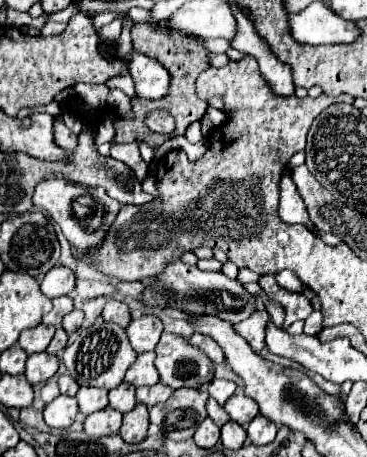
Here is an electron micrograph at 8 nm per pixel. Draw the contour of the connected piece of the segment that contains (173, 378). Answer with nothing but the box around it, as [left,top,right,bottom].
[155,332,213,388]

